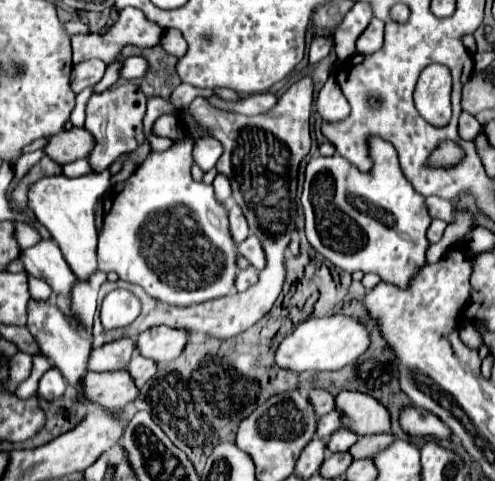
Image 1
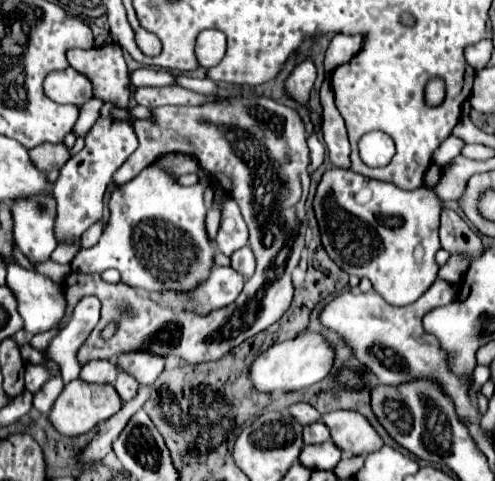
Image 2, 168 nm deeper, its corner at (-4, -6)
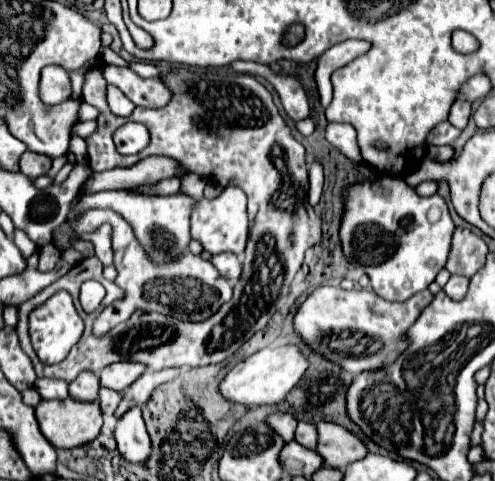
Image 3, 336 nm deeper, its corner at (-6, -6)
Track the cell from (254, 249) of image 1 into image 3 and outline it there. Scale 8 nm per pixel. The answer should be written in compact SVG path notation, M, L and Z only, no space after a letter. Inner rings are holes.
M231 252L211 256L209 262L215 264L215 268L219 270L219 274L225 276L229 282L237 282L239 280L239 276L241 276L241 262Z

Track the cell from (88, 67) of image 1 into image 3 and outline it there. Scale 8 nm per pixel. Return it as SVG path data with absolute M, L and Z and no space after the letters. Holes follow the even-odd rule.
M55 64L43 68L39 96L45 104L61 104L63 100L67 100L71 96L71 82L67 70Z

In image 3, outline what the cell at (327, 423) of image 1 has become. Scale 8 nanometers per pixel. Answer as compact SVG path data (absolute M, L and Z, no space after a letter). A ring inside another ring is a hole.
M299 422L297 430L295 430L295 440L299 444L303 444L303 448L315 450L315 446L317 446L317 430L315 430L315 426L307 424L307 422Z

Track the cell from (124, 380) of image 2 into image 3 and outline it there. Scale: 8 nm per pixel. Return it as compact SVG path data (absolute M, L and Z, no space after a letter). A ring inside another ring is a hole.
M101 388L101 390L99 390L99 396L97 396L95 402L99 404L103 416L113 416L113 412L115 412L119 400L121 400L119 392L115 392L115 390L107 390L107 388Z

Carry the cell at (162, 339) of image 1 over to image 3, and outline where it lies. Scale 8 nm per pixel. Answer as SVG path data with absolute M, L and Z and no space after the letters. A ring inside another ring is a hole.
M115 362L109 364L107 368L103 368L103 372L99 374L99 384L103 388L109 390L123 390L127 388L131 382L135 382L141 374L143 374L143 364L131 364L131 362Z

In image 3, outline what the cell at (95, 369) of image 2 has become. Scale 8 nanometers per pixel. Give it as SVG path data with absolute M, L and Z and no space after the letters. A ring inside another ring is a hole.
M83 372L79 374L71 384L69 384L69 396L79 402L93 402L99 392L99 376L93 372Z

